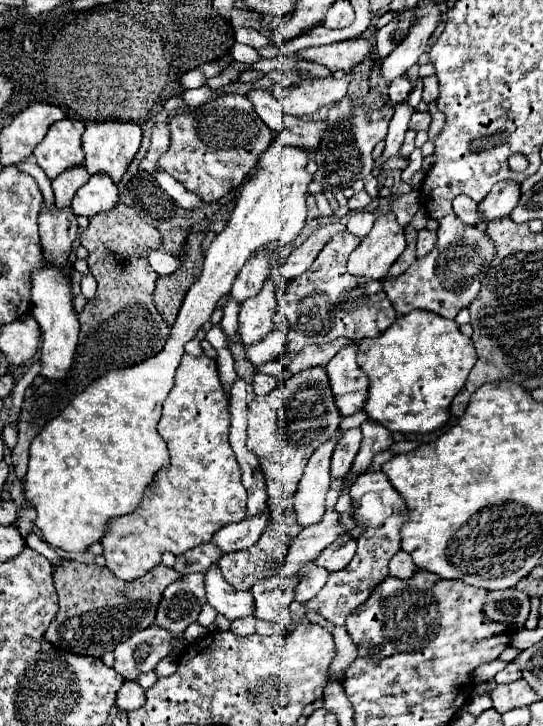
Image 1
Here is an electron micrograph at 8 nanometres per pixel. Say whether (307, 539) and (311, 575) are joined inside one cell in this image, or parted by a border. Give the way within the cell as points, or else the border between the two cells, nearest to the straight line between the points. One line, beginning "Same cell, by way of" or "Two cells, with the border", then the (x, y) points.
Two cells, with the border (296, 577), (296, 574), (300, 571), (301, 567), (304, 567), (305, 565), (307, 565), (307, 563), (315, 563)

